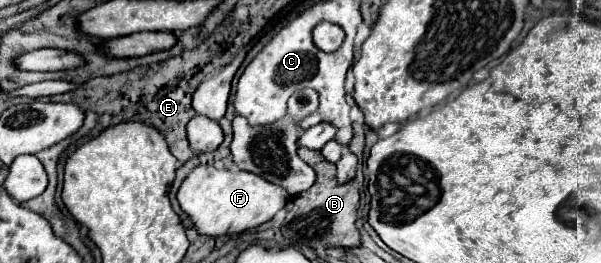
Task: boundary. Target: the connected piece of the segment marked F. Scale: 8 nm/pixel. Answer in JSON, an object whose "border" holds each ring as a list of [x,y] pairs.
{"border":[[[196,166],[184,178],[176,198],[180,202],[180,208],[192,218],[196,230],[208,236],[240,234],[248,228],[256,228],[268,222],[288,202],[288,194],[280,186],[270,184],[252,172],[230,172],[218,170],[214,166]]]}

